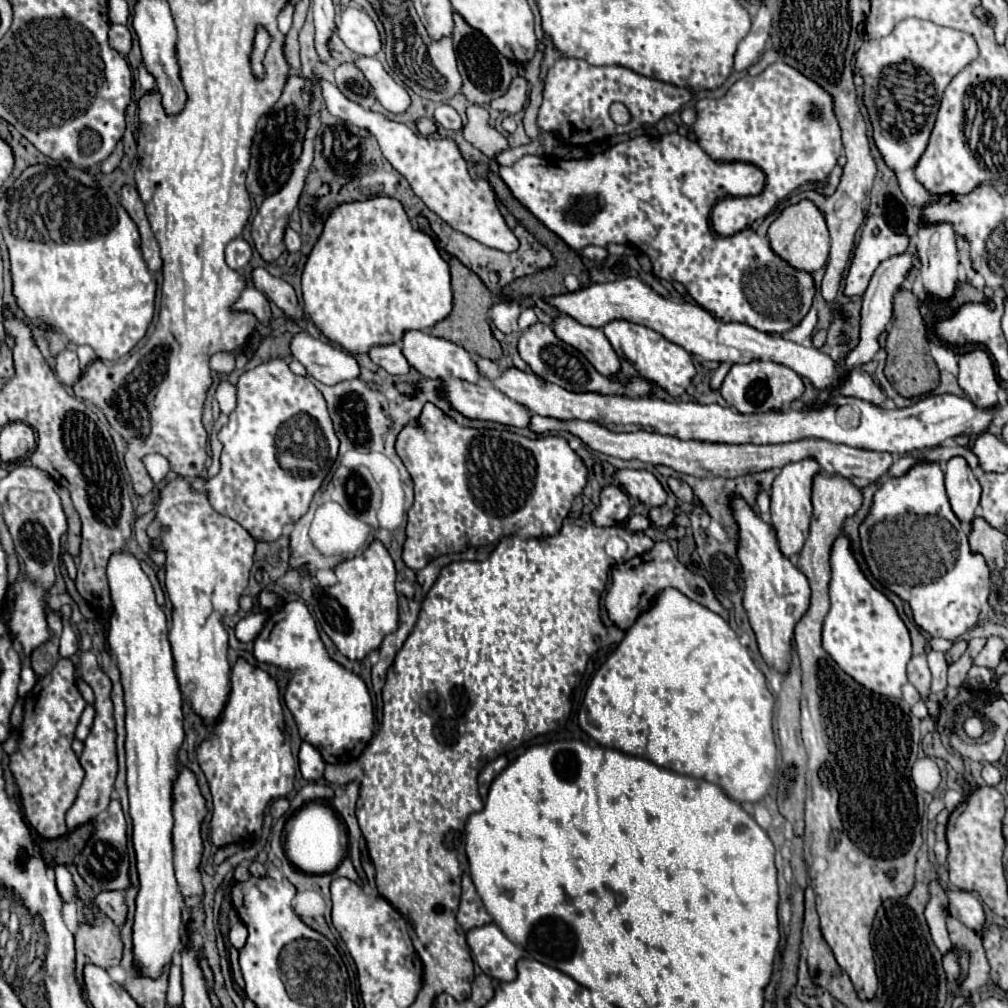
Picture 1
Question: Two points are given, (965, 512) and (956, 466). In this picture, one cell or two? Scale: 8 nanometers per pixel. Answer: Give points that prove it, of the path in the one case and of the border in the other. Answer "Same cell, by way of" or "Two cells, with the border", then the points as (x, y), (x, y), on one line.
Same cell, by way of (959, 493)

